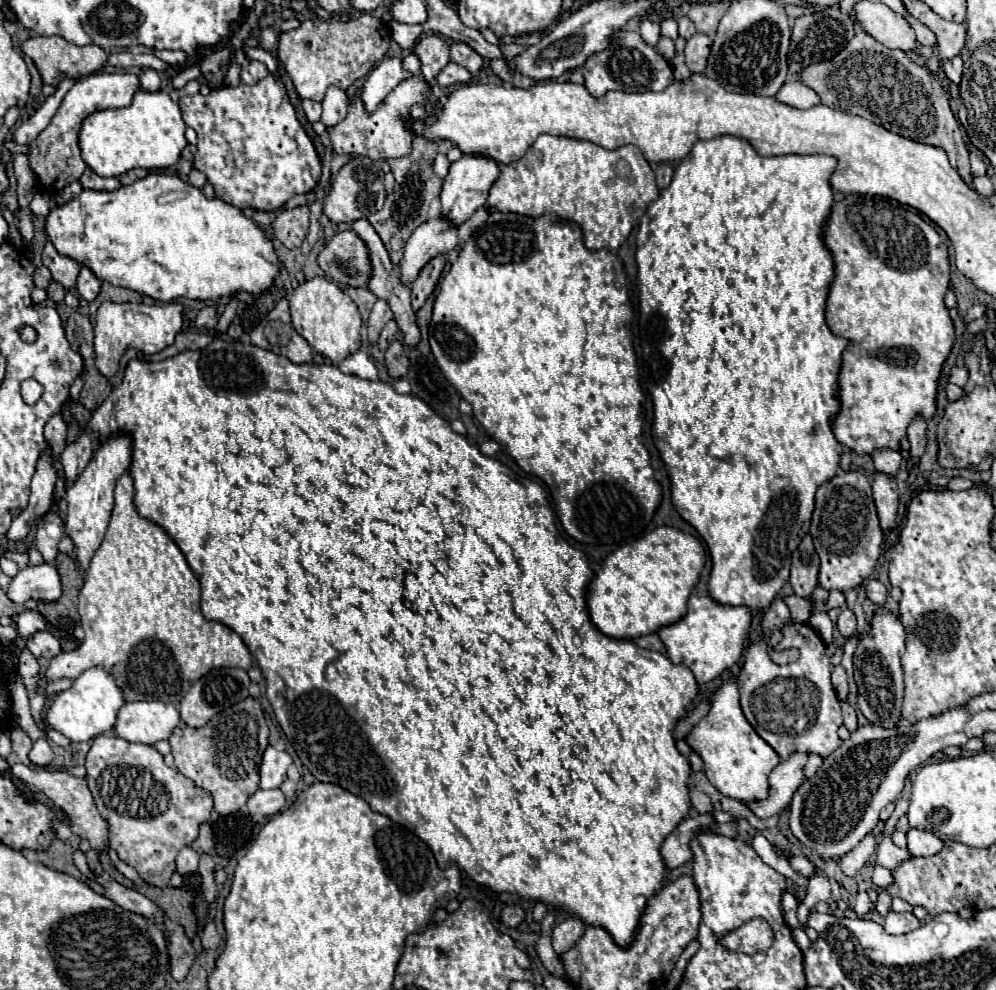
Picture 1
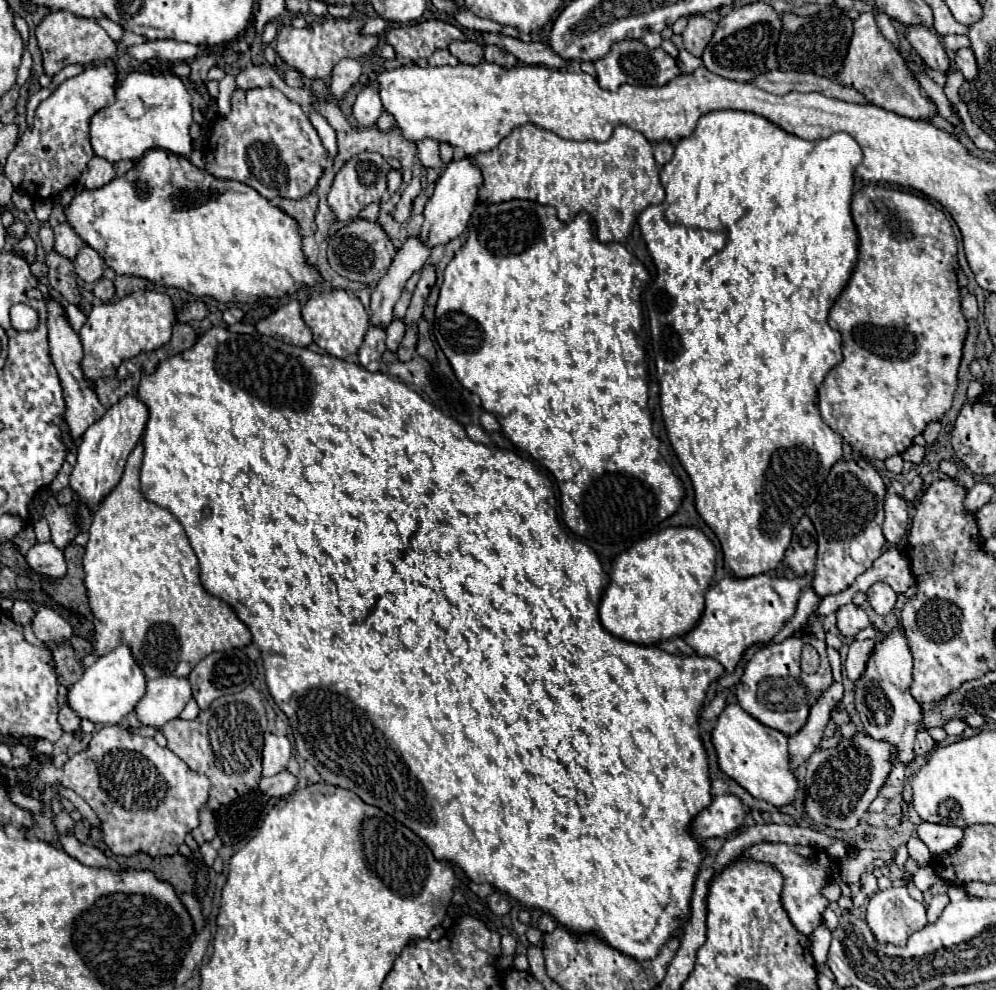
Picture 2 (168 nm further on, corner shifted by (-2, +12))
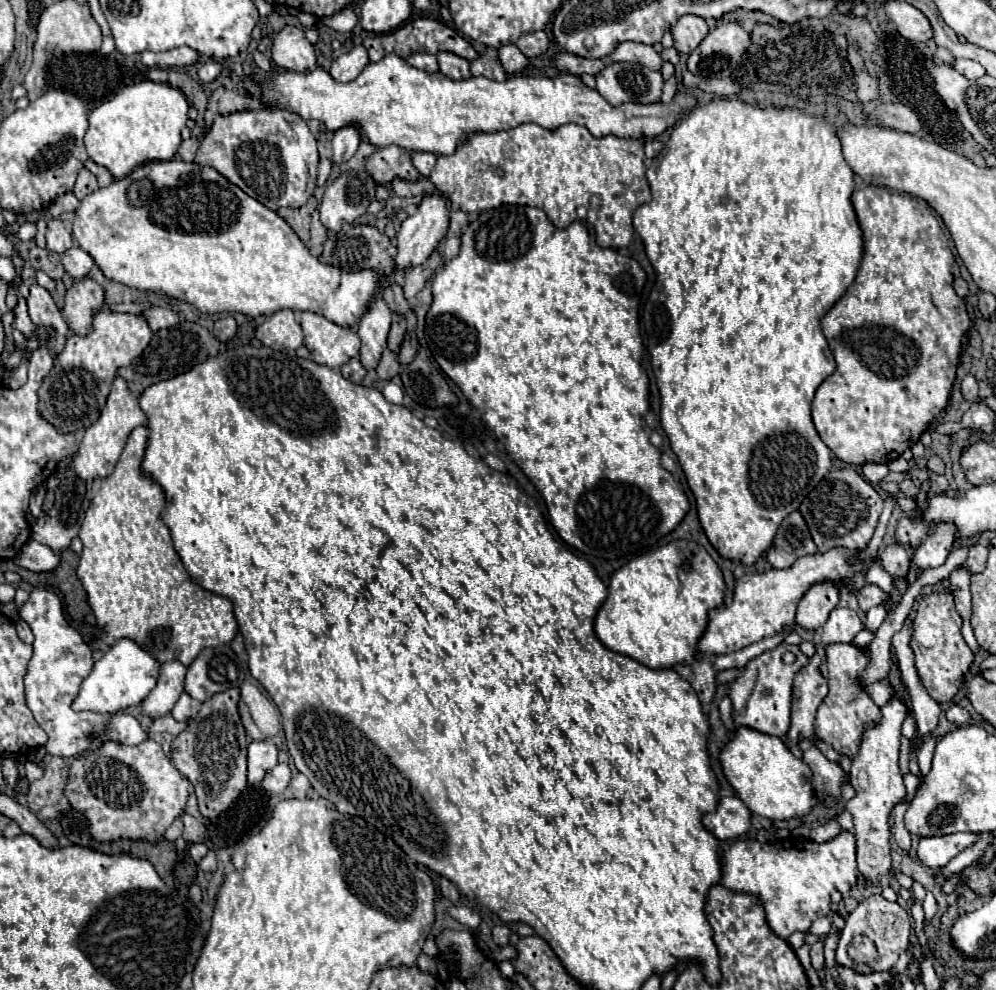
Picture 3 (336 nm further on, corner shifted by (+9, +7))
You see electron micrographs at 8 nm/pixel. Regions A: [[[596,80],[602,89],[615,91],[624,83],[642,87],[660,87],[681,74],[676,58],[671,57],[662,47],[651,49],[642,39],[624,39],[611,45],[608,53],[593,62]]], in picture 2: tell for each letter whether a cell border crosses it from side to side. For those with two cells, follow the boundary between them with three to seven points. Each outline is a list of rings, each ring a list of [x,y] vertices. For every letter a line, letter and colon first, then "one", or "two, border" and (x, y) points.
A: one

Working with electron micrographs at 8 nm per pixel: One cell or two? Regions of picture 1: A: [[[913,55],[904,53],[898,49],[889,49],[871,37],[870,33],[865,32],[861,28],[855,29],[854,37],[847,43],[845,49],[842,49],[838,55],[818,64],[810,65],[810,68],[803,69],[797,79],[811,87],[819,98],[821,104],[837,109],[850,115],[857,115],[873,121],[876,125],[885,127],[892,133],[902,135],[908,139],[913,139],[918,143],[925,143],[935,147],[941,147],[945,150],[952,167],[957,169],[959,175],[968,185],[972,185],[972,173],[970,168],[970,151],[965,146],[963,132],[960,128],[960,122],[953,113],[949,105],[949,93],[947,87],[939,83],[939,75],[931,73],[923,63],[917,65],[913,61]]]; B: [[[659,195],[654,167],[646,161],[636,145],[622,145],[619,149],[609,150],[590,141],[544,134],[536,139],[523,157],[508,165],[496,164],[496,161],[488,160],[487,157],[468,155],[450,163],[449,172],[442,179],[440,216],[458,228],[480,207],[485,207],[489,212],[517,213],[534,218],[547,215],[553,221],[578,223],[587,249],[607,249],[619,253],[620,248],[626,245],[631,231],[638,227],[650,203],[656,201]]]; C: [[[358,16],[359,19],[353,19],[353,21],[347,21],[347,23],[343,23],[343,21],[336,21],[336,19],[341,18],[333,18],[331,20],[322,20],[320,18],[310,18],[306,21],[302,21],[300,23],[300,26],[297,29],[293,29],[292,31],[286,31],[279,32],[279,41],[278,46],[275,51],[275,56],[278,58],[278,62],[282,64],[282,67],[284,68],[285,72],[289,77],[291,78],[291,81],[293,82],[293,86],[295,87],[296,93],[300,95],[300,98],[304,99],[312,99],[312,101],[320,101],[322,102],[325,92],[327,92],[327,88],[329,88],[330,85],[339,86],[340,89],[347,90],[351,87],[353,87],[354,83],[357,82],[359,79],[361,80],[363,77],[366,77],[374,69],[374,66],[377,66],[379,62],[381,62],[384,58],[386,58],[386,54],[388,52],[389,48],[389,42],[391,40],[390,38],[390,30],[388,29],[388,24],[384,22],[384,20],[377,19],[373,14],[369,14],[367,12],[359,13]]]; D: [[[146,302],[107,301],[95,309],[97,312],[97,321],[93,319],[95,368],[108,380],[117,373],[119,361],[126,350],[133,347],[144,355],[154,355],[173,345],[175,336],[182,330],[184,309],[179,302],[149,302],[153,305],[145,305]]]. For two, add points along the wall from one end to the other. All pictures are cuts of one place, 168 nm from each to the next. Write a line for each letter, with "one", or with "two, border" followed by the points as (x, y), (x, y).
A: one
B: two, border (501, 165), (498, 175), (488, 189), (483, 206)
C: one
D: one

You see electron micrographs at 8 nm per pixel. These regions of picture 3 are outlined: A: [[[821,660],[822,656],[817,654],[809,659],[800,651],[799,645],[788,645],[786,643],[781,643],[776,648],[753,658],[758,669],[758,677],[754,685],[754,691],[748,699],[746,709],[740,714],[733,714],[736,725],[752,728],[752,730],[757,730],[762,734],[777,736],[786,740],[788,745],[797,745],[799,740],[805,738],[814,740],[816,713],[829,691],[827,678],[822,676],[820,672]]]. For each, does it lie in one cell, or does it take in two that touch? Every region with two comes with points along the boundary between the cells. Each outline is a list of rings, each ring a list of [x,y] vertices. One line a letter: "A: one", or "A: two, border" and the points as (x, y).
A: two, border (809, 659), (793, 677), (790, 724), (786, 739)

